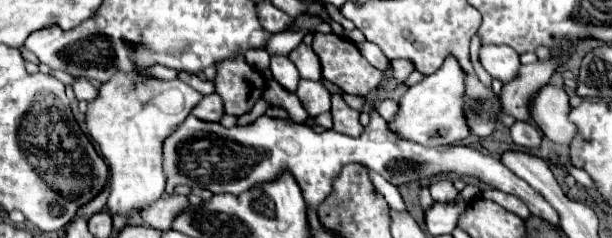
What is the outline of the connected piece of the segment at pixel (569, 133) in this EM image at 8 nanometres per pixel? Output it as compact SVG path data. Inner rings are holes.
M544 85L530 101L530 117L540 127L540 131L554 143L568 145L576 133L574 125L568 121L570 103L562 87Z

